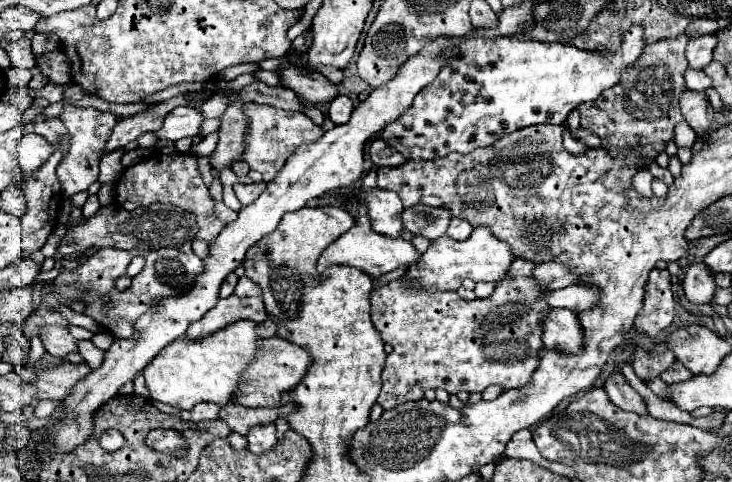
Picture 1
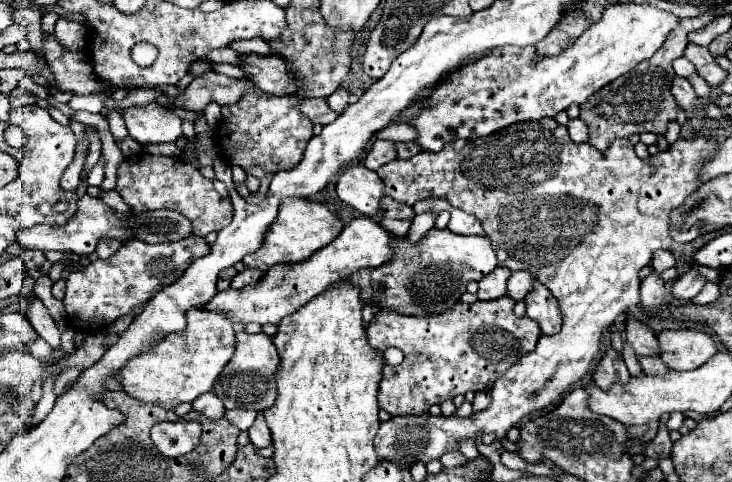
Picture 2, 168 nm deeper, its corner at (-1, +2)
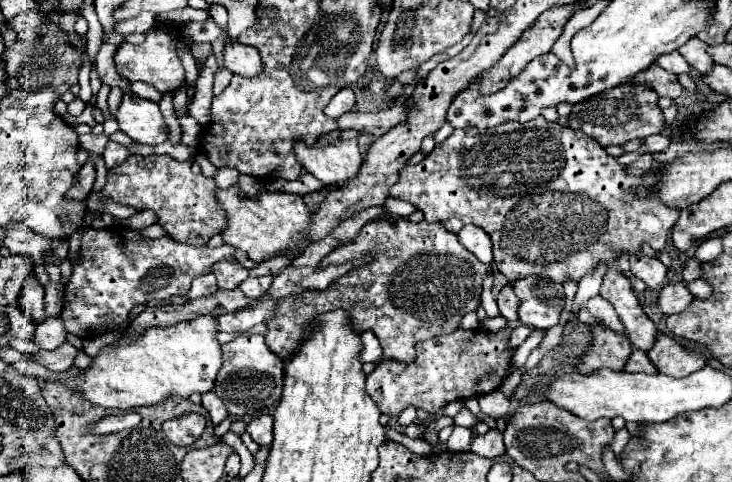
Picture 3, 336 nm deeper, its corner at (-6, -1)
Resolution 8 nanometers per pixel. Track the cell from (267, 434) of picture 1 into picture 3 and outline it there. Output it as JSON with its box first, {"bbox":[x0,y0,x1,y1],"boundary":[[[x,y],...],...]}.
{"bbox":[248,414,272,446],"boundary":[[[262,414],[254,420],[248,422],[248,434],[252,440],[260,446],[270,446],[272,444],[272,416]]]}

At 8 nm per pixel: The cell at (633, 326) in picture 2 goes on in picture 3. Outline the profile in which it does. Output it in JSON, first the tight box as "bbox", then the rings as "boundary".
{"bbox":[600,272,658,352],"boundary":[[[606,272],[600,294],[608,298],[608,302],[612,302],[612,306],[616,308],[622,324],[626,326],[632,346],[648,352],[656,342],[658,330],[640,308],[630,280],[626,276],[620,276],[620,272]]]}

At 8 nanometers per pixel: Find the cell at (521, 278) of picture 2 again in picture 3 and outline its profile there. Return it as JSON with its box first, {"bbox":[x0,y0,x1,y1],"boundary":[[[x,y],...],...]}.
{"bbox":[496,284,520,322],"boundary":[[[506,284],[506,286],[500,290],[500,294],[498,294],[496,302],[498,302],[500,314],[502,314],[508,322],[518,320],[518,306],[520,306],[520,298],[514,294],[512,284]]]}

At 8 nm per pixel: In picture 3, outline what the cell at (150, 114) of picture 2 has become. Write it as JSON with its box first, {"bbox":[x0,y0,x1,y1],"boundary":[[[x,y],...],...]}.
{"bbox":[114,78,168,144],"boundary":[[[116,78],[114,86],[122,88],[122,104],[116,114],[118,126],[138,144],[162,144],[168,140],[166,122],[156,102],[138,98],[130,92],[130,84],[124,78]]]}

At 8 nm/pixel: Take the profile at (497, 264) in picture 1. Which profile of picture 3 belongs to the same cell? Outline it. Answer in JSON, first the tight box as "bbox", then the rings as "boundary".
{"bbox":[266,216,492,362],"boundary":[[[390,216],[368,222],[354,242],[338,246],[322,264],[340,264],[340,260],[360,256],[360,252],[376,252],[376,260],[368,264],[368,268],[348,272],[348,276],[342,276],[336,284],[330,284],[328,292],[304,292],[300,300],[286,300],[280,304],[276,320],[266,324],[266,344],[274,354],[282,360],[290,358],[316,314],[344,308],[358,332],[374,330],[384,348],[382,360],[394,358],[408,362],[416,356],[416,342],[452,332],[466,312],[476,310],[482,280],[492,270],[490,264],[480,262],[458,242],[458,236],[448,232],[442,224],[412,224]]]}

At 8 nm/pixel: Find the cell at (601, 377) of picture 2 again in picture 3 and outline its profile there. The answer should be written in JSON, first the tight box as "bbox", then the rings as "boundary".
{"bbox":[576,326,632,374],"boundary":[[[604,326],[592,328],[592,334],[592,346],[582,356],[582,362],[576,370],[582,374],[592,374],[600,368],[610,368],[616,372],[624,370],[632,352],[630,340]]]}

